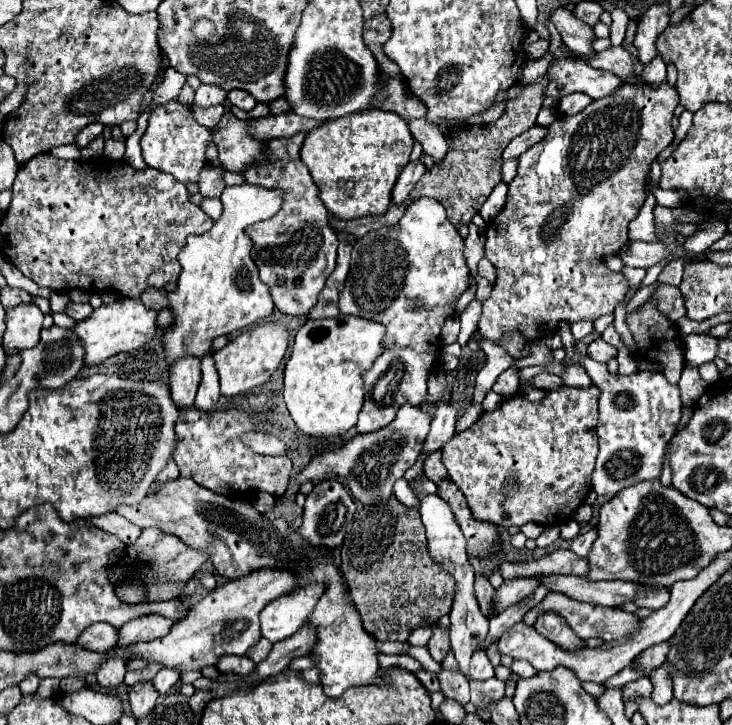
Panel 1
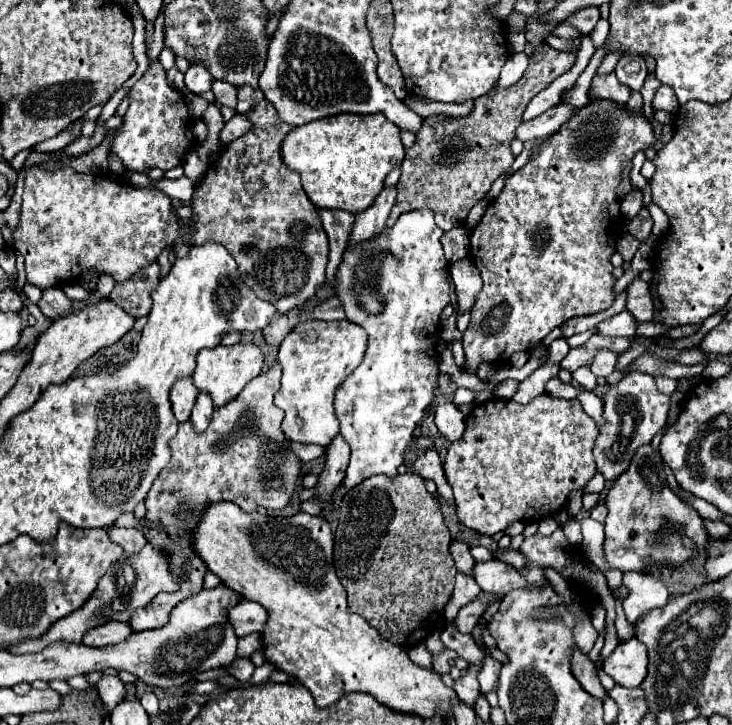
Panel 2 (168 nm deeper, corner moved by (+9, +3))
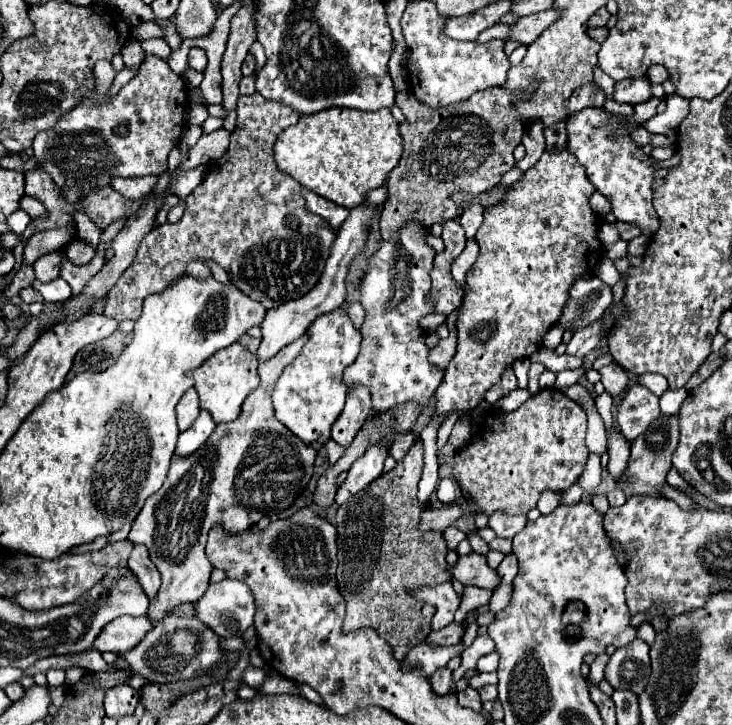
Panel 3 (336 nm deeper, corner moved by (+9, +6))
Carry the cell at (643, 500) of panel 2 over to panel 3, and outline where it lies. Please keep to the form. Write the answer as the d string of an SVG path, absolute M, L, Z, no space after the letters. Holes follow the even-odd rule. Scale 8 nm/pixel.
M659 416L651 422L651 426L631 444L631 458L627 474L619 480L619 488L625 496L645 494L645 496L663 496L661 484L665 482L665 474L671 468L671 456L679 444L679 418L675 416Z

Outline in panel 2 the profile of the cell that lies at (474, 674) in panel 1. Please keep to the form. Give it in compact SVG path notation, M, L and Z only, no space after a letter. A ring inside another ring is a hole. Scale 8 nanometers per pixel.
M469 665L467 667L467 671L465 671L465 675L461 675L457 681L455 681L455 685L453 685L453 689L455 689L455 693L457 693L457 697L459 699L463 699L467 705L475 705L475 699L479 697L479 681L477 681L477 675L479 675L479 665Z

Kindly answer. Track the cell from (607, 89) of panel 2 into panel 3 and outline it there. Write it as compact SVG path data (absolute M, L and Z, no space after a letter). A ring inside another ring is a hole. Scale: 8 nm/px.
M647 76L625 78L615 84L613 98L619 102L627 102L631 106L635 106L639 102L647 102L647 98L651 98L651 82L647 80Z

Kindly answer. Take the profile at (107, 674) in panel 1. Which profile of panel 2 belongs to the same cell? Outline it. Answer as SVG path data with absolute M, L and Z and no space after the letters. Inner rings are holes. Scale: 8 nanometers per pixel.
M103 675L103 679L97 681L97 691L109 709L113 709L125 697L125 685L115 675Z

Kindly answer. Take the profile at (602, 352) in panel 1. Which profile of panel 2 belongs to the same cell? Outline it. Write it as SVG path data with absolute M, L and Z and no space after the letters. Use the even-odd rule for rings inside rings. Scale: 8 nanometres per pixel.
M599 349L591 361L591 371L597 375L597 377L607 377L613 373L615 365L617 365L617 359L619 355L615 355L613 351L609 349Z

